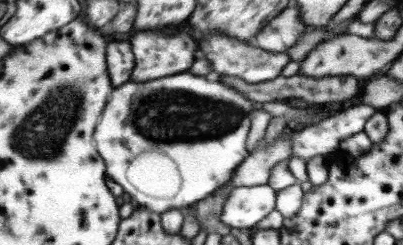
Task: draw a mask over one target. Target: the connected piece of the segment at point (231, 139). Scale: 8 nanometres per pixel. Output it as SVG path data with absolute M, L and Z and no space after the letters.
M183 73L183 75L171 75L169 79L157 79L157 81L149 81L149 83L133 83L131 81L131 83L125 83L121 87L116 87L112 93L113 95L109 98L108 105L104 109L104 114L101 115L101 127L96 129L97 149L105 160L108 177L122 185L127 197L134 199L141 208L149 208L150 211L163 215L172 209L189 208L198 202L204 202L204 199L215 194L219 187L223 187L230 181L233 174L236 173L236 168L248 158L247 141L249 141L251 125L253 125L253 113L257 111L257 107L251 98L245 97L245 94L239 93L237 89L233 89L219 80L209 81L205 76Z

